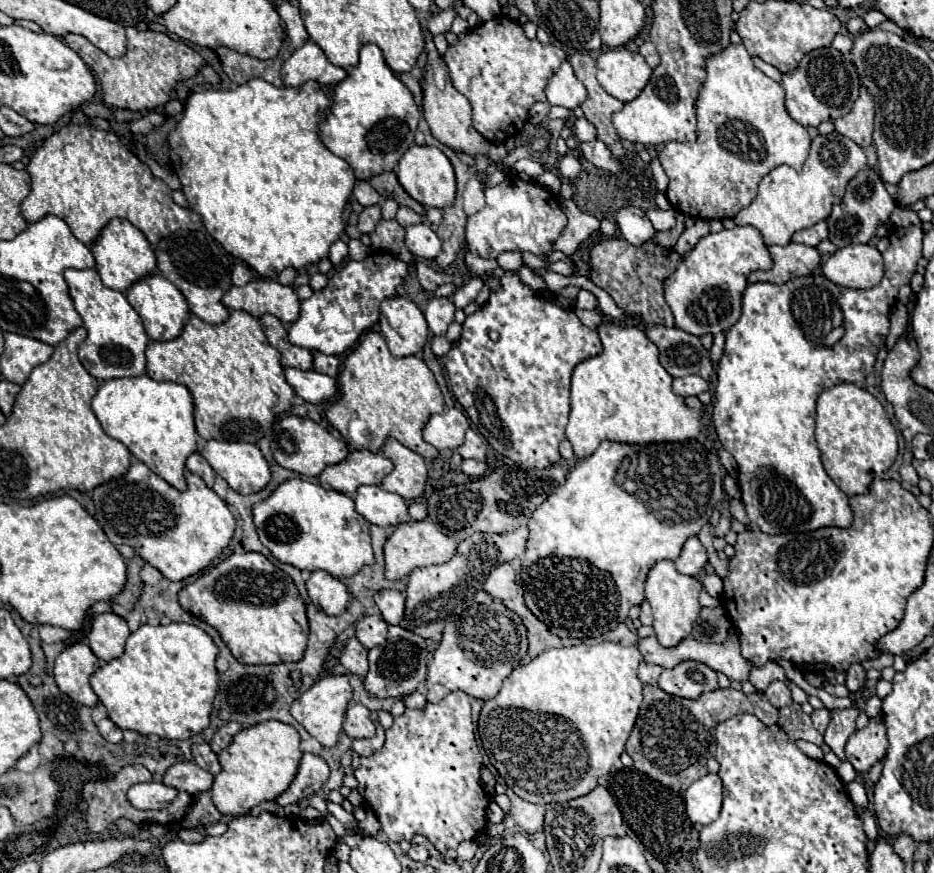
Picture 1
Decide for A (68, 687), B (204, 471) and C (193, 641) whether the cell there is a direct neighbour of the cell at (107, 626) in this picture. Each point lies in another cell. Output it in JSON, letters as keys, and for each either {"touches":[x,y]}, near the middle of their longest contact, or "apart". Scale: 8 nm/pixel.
{"A":{"touches":[93,651]},"B":"apart","C":{"touches":[123,651]}}

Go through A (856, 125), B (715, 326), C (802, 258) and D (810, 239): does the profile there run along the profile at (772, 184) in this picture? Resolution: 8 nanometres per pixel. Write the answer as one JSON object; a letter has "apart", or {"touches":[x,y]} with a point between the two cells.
{"A":{"touches":[849,138]},"B":{"touches":[755,228]},"C":{"touches":[780,244]},"D":{"touches":[800,230]}}

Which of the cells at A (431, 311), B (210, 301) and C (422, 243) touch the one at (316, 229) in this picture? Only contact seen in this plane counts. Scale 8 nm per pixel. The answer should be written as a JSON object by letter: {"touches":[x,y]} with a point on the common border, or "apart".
{"A":"apart","B":{"touches":[218,242]},"C":"apart"}

